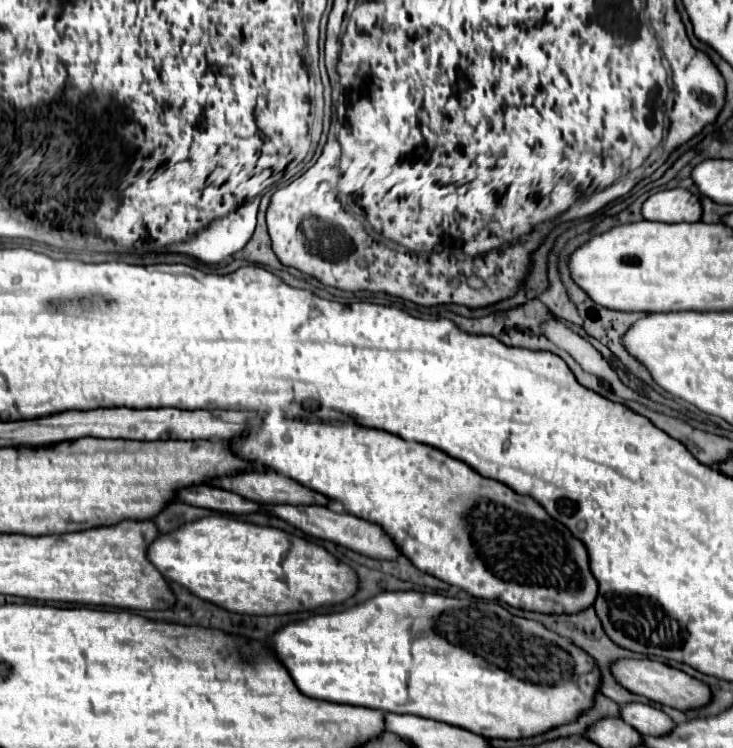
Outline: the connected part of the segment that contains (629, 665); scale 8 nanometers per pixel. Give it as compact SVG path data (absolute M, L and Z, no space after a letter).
M621 658L621 660L615 660L611 664L611 674L629 692L645 696L645 698L649 698L653 702L659 702L663 706L671 706L671 708L677 708L677 710L687 710L687 708L701 708L703 704L709 702L709 688L705 684L687 676L681 670L671 668L667 664L661 664L657 660Z

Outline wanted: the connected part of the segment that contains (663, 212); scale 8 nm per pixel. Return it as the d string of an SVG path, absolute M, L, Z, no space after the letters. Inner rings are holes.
M675 188L649 196L641 212L645 220L653 222L697 222L701 218L701 204L689 190Z

